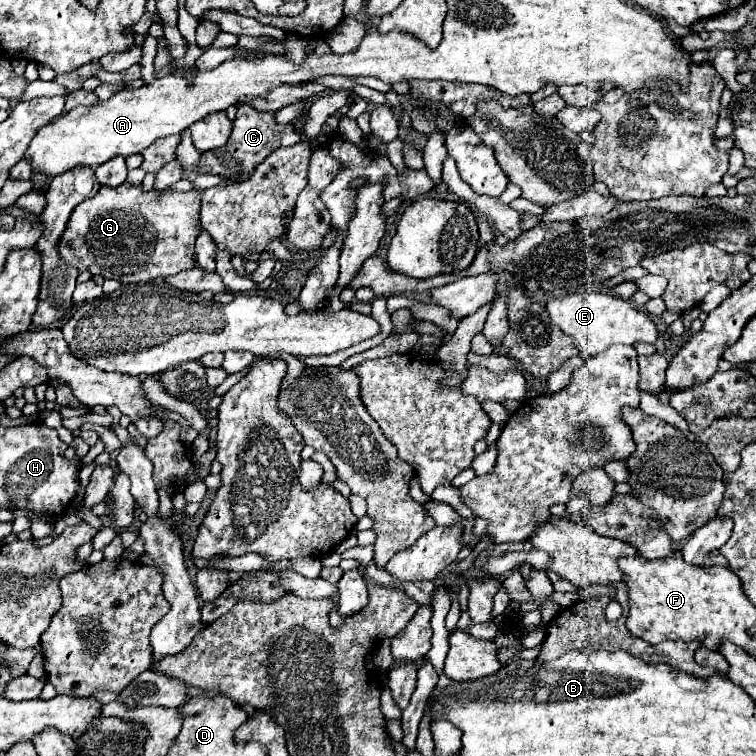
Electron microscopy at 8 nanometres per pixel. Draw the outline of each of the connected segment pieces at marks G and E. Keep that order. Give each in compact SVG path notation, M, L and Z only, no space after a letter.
M119 185L117 189L101 187L95 197L77 205L71 213L71 221L67 221L67 229L59 239L59 255L67 265L89 271L91 275L103 275L105 279L117 279L121 283L145 283L153 281L159 275L169 277L179 271L195 267L195 237L201 231L199 225L199 193L177 193L167 191L163 195L143 193L141 187Z
M587 291L581 295L557 297L557 299L551 299L545 305L545 309L549 313L551 323L557 325L565 335L573 337L583 359L589 359L589 357L603 353L613 343L621 343L621 345L649 343L649 345L655 345L655 341L657 341L655 323L643 311L633 307L629 301L615 297L615 295L609 295L609 293Z

